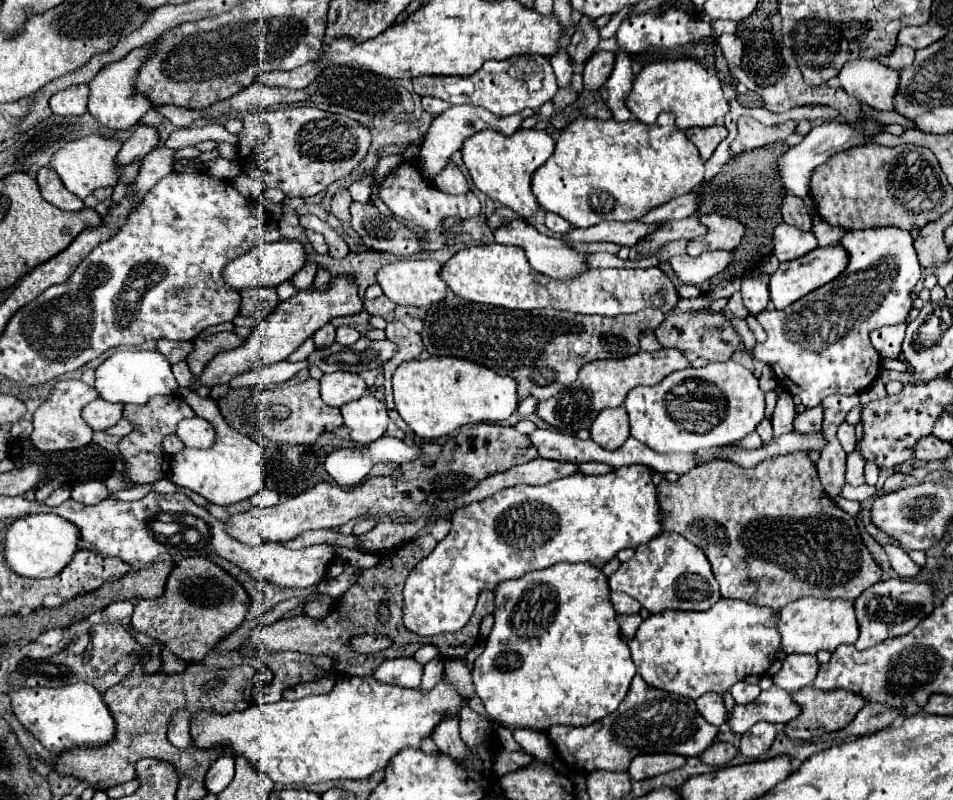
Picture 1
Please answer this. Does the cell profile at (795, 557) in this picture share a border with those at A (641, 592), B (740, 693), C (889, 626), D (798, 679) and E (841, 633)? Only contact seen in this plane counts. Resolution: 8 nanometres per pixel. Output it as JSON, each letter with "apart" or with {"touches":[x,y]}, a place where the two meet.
{"A":{"touches":[704,555]},"B":"apart","C":{"touches":[867,589]},"D":"apart","E":{"touches":[816,597]}}

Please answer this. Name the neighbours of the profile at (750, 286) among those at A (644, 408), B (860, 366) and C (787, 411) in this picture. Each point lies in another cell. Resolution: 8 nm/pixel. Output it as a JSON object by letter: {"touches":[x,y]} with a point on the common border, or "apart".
{"A":"apart","B":{"touches":[763,309]},"C":"apart"}

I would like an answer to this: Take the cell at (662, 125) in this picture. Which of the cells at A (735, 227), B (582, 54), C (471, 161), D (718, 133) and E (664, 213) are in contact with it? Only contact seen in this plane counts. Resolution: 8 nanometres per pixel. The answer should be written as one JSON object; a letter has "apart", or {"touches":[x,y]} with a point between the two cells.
{"A":"apart","B":"apart","C":{"touches":[535,171]},"D":{"touches":[694,145]},"E":{"touches":[666,201]}}

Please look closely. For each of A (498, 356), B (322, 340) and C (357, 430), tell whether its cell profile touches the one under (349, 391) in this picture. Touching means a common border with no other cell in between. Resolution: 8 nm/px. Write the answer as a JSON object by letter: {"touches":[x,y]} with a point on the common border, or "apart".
{"A":"apart","B":"apart","C":{"touches":[354,400]}}

